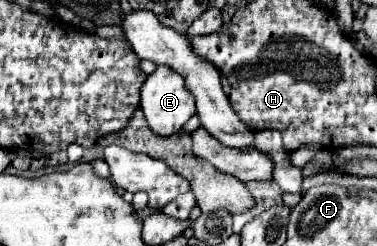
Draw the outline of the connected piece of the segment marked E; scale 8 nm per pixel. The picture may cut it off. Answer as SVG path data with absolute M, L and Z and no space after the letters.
M159 64L153 74L147 76L141 86L141 110L149 122L149 128L157 132L157 136L171 136L183 128L183 124L195 114L195 96L189 92L185 80L173 68Z

